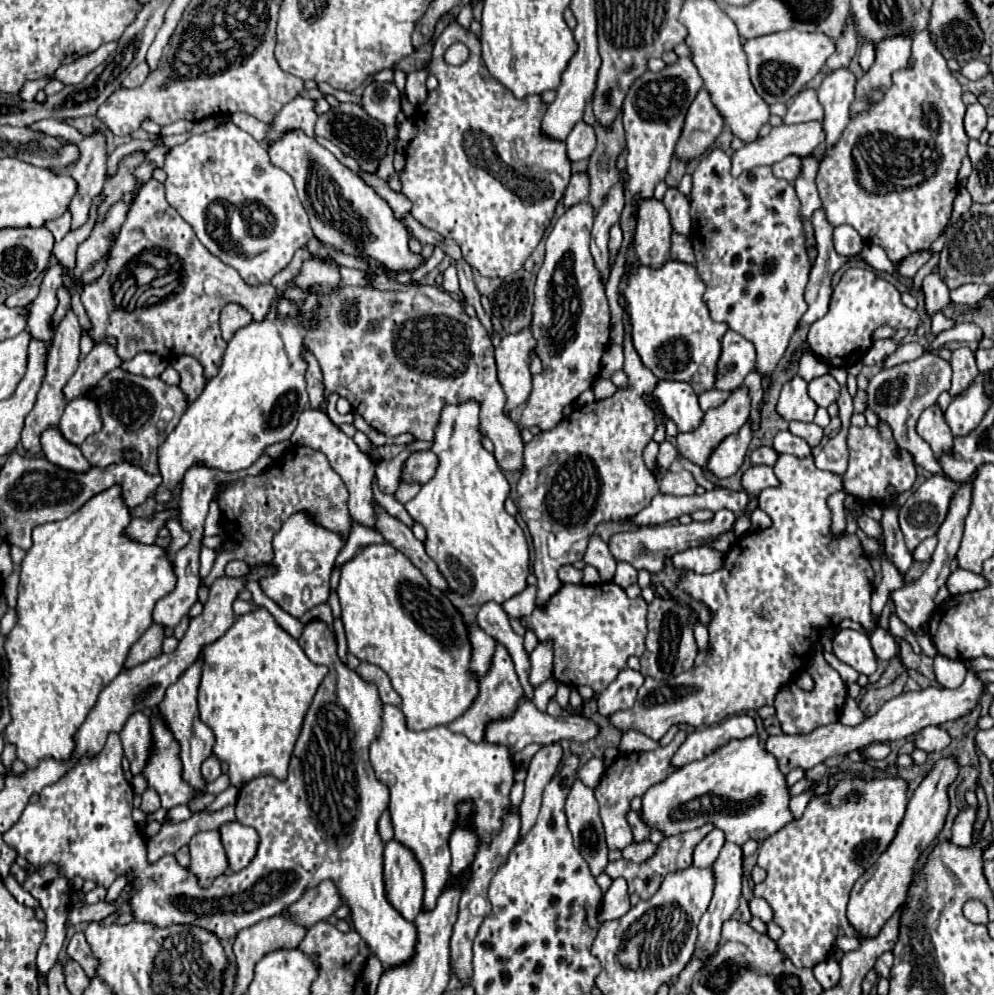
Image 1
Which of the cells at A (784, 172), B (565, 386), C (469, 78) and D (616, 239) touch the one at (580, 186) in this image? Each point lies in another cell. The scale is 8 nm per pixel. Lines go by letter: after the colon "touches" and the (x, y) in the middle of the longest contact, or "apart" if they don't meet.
A: apart
B: touches (576, 203)
C: touches (566, 187)
D: apart

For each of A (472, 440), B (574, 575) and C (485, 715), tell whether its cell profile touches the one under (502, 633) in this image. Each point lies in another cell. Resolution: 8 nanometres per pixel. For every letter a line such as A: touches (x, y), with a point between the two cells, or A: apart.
A: touches (477, 622)
B: apart
C: touches (513, 665)

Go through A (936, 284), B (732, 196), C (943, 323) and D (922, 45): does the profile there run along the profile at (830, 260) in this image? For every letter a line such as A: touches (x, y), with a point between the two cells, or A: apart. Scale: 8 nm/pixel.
A: apart
B: touches (803, 297)
C: apart
D: touches (826, 219)

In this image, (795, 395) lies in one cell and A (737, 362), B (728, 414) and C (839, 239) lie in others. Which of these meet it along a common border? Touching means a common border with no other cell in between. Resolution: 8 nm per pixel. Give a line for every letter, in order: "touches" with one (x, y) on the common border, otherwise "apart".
A: apart
B: apart
C: apart

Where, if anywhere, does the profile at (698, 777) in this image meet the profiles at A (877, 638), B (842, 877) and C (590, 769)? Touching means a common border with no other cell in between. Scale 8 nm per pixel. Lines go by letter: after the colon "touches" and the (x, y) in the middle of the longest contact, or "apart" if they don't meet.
A: apart
B: touches (777, 831)
C: apart

